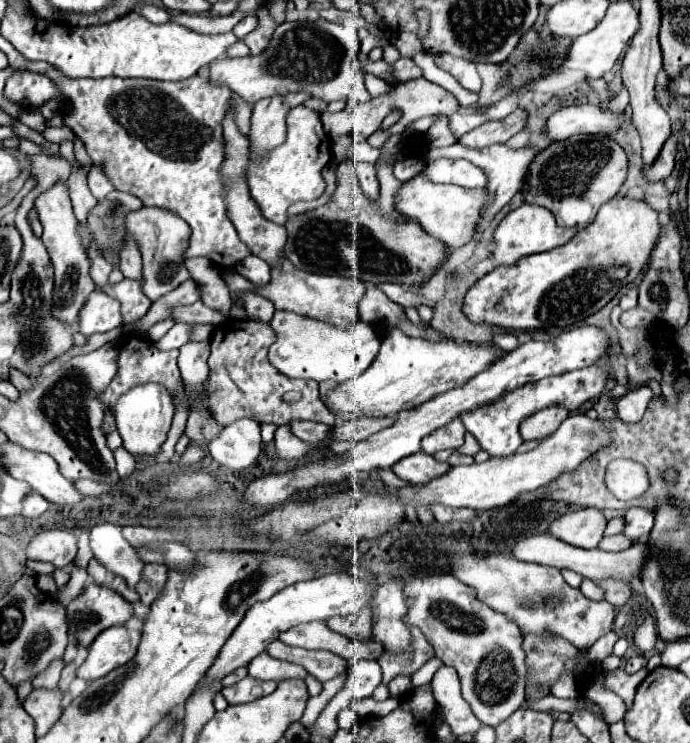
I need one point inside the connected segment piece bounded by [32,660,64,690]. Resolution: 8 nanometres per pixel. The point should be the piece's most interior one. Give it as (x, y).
(49, 680)

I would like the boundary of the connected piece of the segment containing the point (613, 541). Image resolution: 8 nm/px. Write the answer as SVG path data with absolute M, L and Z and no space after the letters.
M616 534L616 536L606 536L606 538L602 538L602 540L600 540L600 544L598 544L598 548L602 548L602 550L614 550L614 552L620 552L620 550L628 548L630 544L632 544L632 542L630 542L630 540L626 540L626 536Z

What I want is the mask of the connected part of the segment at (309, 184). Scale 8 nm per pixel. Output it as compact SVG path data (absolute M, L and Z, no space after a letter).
M296 106L288 114L288 136L286 142L278 148L258 156L254 152L248 152L248 168L246 168L246 182L252 200L258 204L262 216L274 224L286 222L286 210L300 200L316 200L324 192L324 178L322 168L330 162L330 138L322 130L320 114Z

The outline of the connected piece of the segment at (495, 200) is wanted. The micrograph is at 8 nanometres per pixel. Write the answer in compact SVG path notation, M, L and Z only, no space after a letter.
M454 142L452 146L444 146L444 148L430 148L426 160L434 162L436 158L464 158L470 160L472 164L476 164L478 168L482 168L488 174L488 204L484 208L484 216L482 216L482 226L486 226L498 212L502 206L506 206L514 194L522 192L522 186L526 182L528 176L528 166L532 164L532 160L536 158L538 150L534 150L532 146L526 148L508 148L506 144L492 144L486 148L464 148L460 142Z

